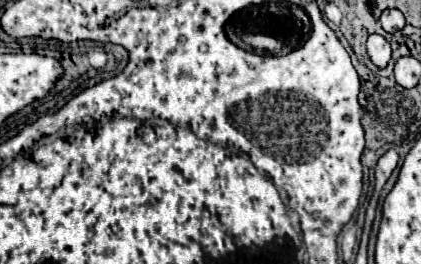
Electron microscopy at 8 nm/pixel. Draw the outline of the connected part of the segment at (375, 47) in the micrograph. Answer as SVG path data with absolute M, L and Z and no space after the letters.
M369 35L367 39L367 55L377 67L385 67L391 59L391 45L381 35Z

